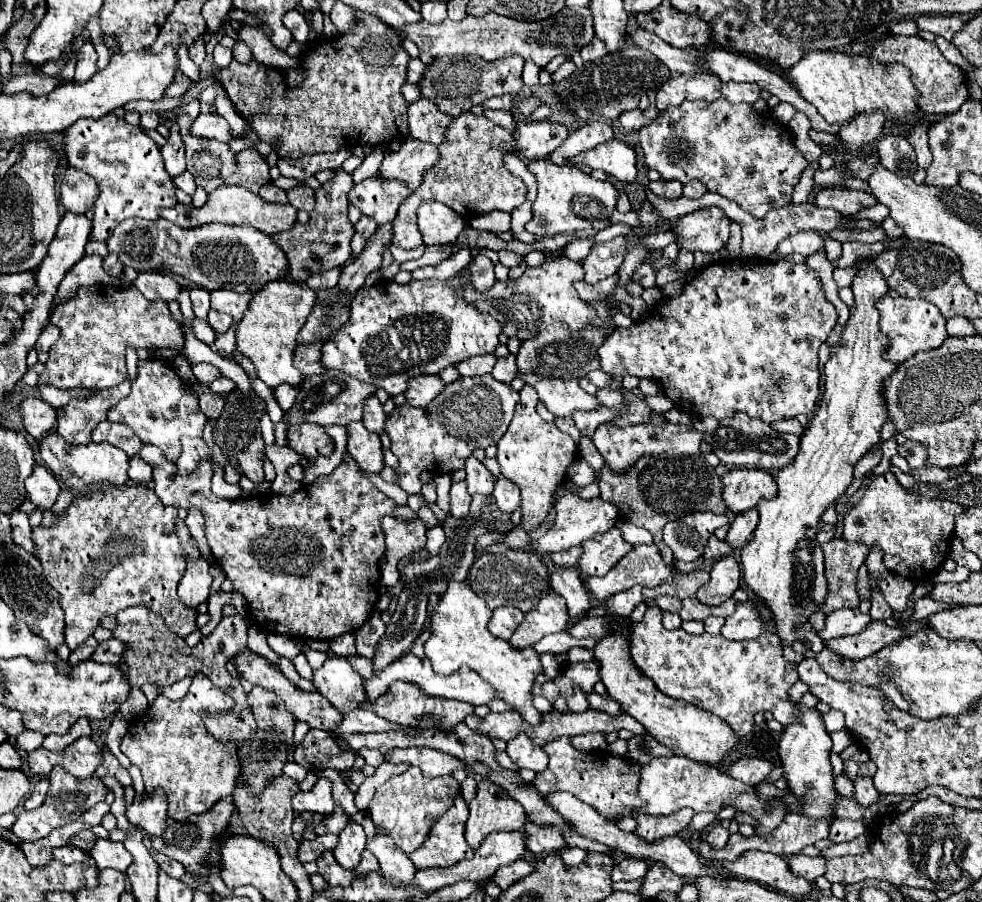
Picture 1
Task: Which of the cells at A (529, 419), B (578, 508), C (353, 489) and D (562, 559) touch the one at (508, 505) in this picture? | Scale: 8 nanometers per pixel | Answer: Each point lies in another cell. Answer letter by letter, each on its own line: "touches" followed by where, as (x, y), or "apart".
A: touches (514, 484)
B: apart
C: apart
D: apart

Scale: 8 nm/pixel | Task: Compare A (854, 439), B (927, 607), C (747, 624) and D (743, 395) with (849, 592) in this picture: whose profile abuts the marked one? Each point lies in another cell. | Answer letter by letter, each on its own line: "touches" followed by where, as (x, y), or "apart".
A: touches (824, 573)
B: apart
C: apart
D: apart

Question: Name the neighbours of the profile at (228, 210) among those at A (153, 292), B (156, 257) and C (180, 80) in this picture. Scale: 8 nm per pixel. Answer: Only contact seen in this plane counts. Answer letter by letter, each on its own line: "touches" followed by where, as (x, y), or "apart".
A: apart
B: touches (215, 223)
C: apart

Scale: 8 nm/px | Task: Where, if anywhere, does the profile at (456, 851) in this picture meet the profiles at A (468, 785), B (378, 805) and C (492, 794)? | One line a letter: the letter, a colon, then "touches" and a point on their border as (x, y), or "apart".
A: touches (463, 798)
B: touches (426, 837)
C: touches (464, 829)

